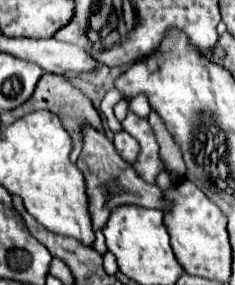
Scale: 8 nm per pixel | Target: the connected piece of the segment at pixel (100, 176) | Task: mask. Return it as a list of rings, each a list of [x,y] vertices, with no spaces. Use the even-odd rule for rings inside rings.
[[[85,127],[83,131],[85,131],[85,135],[83,135],[83,151],[81,151],[81,157],[77,161],[77,167],[85,177],[85,189],[87,189],[87,195],[89,195],[89,215],[91,215],[93,231],[97,231],[109,219],[111,209],[119,207],[119,205],[133,203],[133,205],[151,207],[151,209],[163,209],[163,211],[171,207],[171,201],[165,199],[165,193],[157,185],[145,183],[135,173],[135,169],[117,155],[113,143],[105,135],[95,131],[93,127]]]

